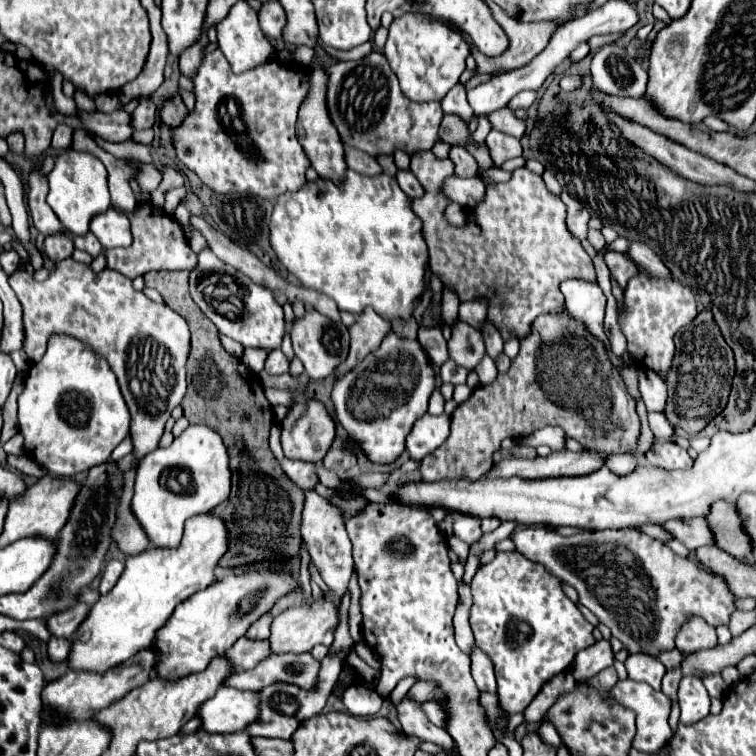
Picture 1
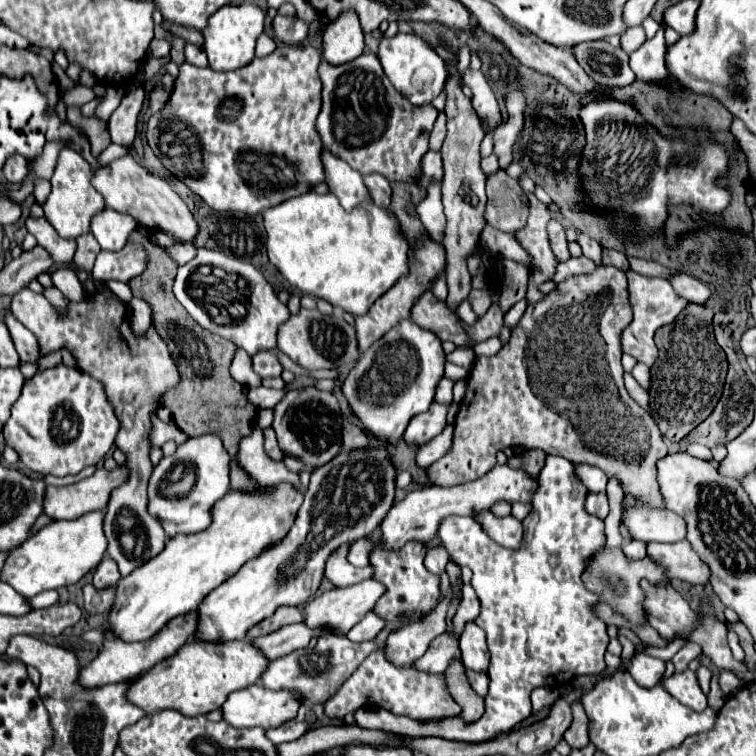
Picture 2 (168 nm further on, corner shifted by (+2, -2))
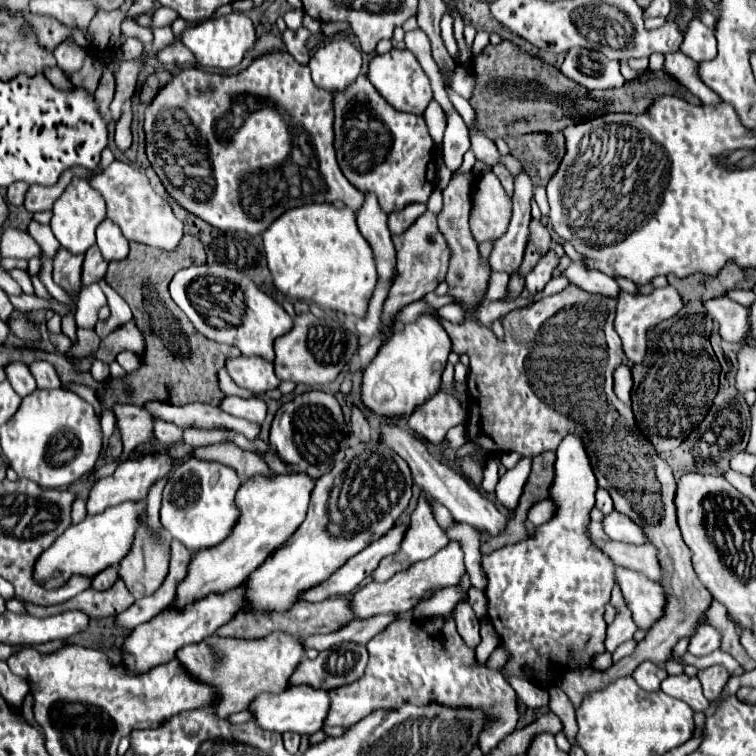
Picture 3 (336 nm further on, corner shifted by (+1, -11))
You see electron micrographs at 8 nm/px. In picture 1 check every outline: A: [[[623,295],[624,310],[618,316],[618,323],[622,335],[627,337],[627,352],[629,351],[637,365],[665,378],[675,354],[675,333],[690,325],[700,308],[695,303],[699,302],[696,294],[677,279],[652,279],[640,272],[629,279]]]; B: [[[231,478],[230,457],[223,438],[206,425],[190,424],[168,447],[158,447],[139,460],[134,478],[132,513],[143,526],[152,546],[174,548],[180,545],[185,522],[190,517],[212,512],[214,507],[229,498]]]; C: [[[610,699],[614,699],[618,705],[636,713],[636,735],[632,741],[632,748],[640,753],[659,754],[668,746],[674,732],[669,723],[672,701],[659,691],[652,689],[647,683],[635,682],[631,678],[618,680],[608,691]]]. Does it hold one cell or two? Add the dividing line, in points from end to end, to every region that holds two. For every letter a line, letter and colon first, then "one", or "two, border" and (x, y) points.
A: one
B: one
C: one

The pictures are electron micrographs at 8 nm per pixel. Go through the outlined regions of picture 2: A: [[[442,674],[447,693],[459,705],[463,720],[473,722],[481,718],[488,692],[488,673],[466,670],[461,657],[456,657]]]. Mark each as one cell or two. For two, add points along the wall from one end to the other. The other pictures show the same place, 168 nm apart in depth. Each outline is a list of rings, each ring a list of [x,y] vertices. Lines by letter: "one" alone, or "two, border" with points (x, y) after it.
A: two, border (466, 670), (466, 679), (470, 686), (483, 698)

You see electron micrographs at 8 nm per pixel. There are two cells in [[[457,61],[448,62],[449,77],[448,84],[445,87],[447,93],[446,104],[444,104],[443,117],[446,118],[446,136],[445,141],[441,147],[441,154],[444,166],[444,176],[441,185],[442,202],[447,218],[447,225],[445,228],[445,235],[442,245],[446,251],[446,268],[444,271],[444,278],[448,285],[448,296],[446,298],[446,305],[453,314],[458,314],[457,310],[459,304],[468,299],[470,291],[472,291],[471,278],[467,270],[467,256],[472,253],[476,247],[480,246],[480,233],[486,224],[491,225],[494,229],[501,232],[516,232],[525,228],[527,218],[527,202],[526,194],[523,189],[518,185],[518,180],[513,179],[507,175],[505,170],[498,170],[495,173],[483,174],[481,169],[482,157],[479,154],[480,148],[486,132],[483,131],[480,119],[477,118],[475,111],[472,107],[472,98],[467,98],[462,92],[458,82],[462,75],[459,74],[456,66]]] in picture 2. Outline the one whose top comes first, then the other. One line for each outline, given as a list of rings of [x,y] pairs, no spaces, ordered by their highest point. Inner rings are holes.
[[[457,61],[448,62],[449,77],[445,87],[447,93],[444,104],[443,117],[446,118],[446,136],[441,147],[444,166],[444,176],[441,185],[442,202],[447,218],[445,235],[442,245],[446,251],[446,268],[444,278],[448,285],[446,305],[453,314],[458,314],[459,304],[468,299],[472,291],[471,278],[467,270],[467,256],[476,247],[480,246],[480,233],[486,226],[484,212],[486,206],[486,174],[481,169],[482,157],[479,154],[486,132],[483,131],[480,119],[477,118],[472,107],[472,98],[467,98],[462,92],[458,82],[462,75],[456,66]]]
[[[498,170],[486,176],[486,206],[484,219],[486,224],[501,232],[516,232],[525,228],[527,218],[526,194],[518,185],[518,180],[507,175],[505,170]]]

